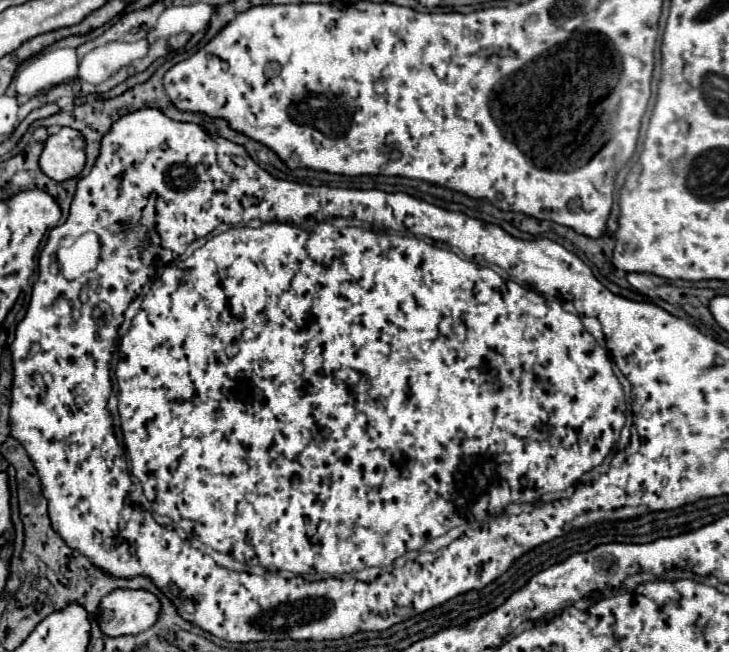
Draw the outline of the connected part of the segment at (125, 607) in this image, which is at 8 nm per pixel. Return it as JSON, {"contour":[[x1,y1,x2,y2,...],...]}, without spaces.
{"contour":[[113,590,101,600,99,624,107,636,141,634,161,614,161,600,149,590]]}

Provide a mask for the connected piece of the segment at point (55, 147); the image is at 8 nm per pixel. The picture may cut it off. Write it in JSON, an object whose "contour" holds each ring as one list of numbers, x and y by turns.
{"contour":[[61,128,43,142,39,166,57,182,75,178,85,166,85,140,77,130]]}

